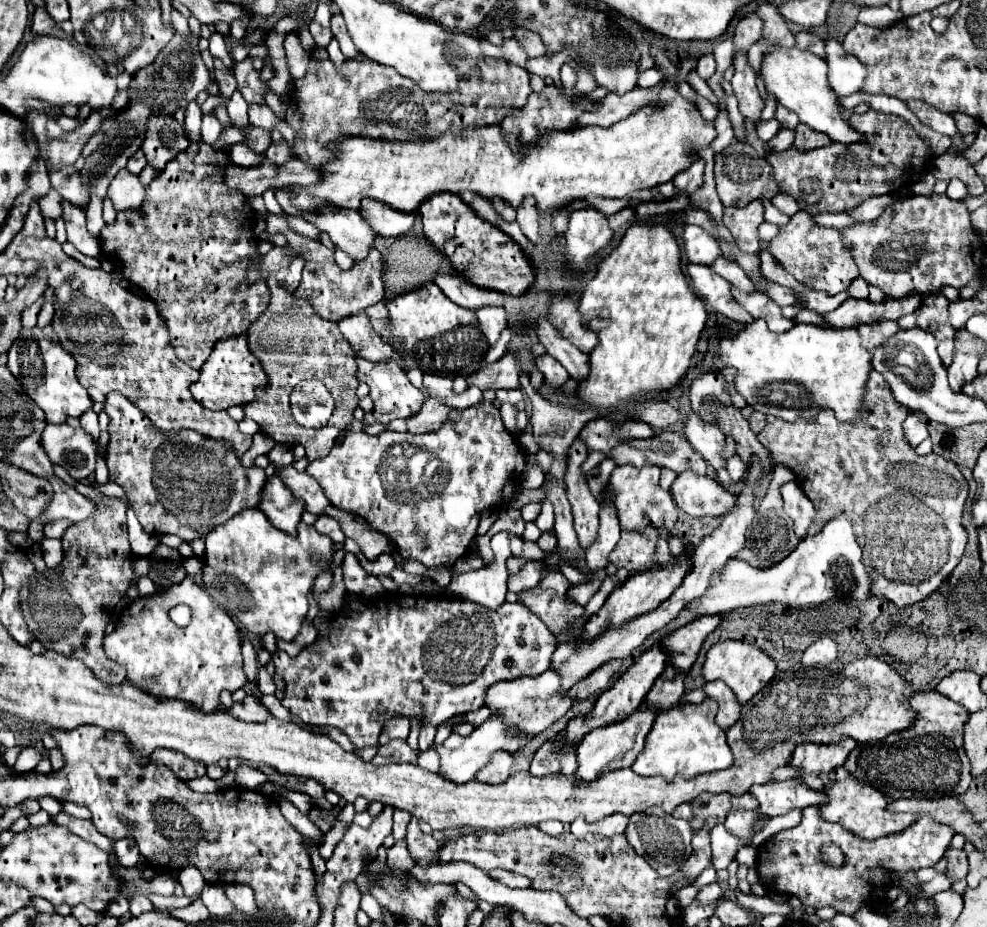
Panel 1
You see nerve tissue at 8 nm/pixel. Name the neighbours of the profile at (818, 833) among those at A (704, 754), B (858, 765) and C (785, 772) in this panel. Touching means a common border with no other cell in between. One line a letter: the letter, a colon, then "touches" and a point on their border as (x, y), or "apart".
A: apart
B: apart
C: apart

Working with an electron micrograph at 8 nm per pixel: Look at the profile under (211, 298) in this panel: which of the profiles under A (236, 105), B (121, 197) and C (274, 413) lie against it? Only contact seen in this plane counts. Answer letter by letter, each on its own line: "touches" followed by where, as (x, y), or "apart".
A: apart
B: touches (139, 206)
C: touches (266, 307)

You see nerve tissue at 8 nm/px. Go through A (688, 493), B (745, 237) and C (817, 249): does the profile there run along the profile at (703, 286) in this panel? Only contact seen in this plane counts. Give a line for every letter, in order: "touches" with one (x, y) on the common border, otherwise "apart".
A: apart
B: apart
C: apart

